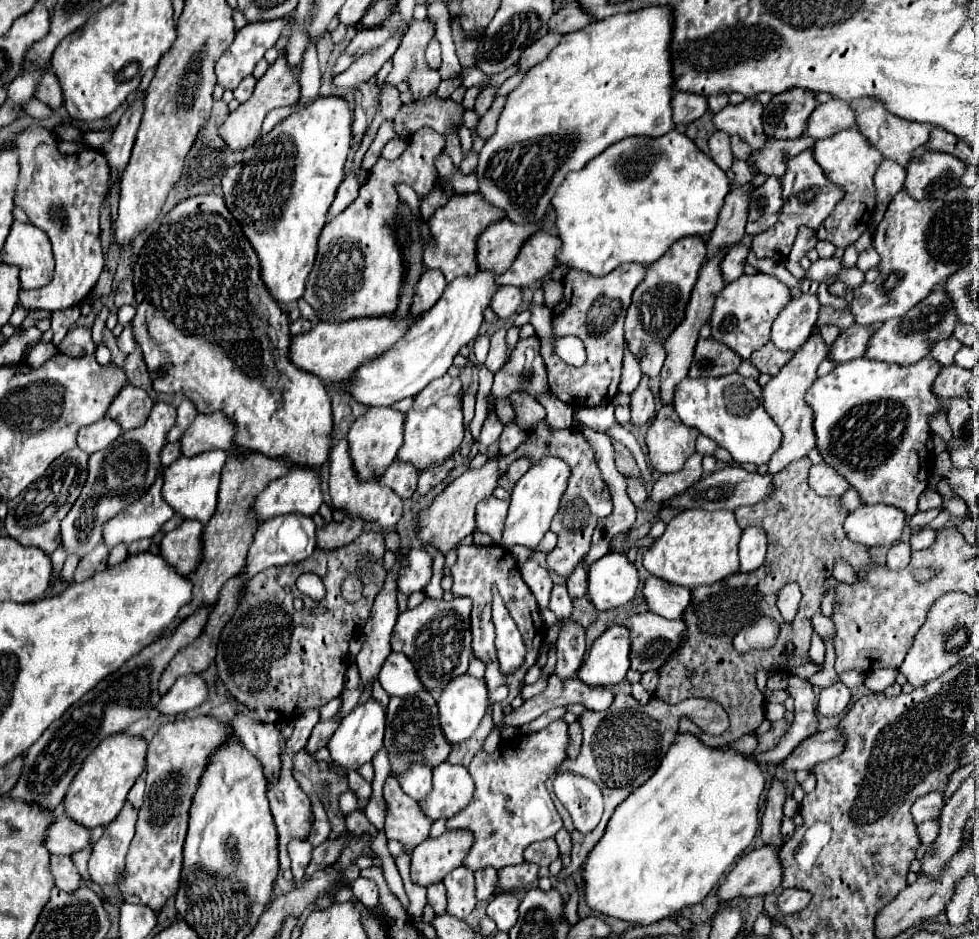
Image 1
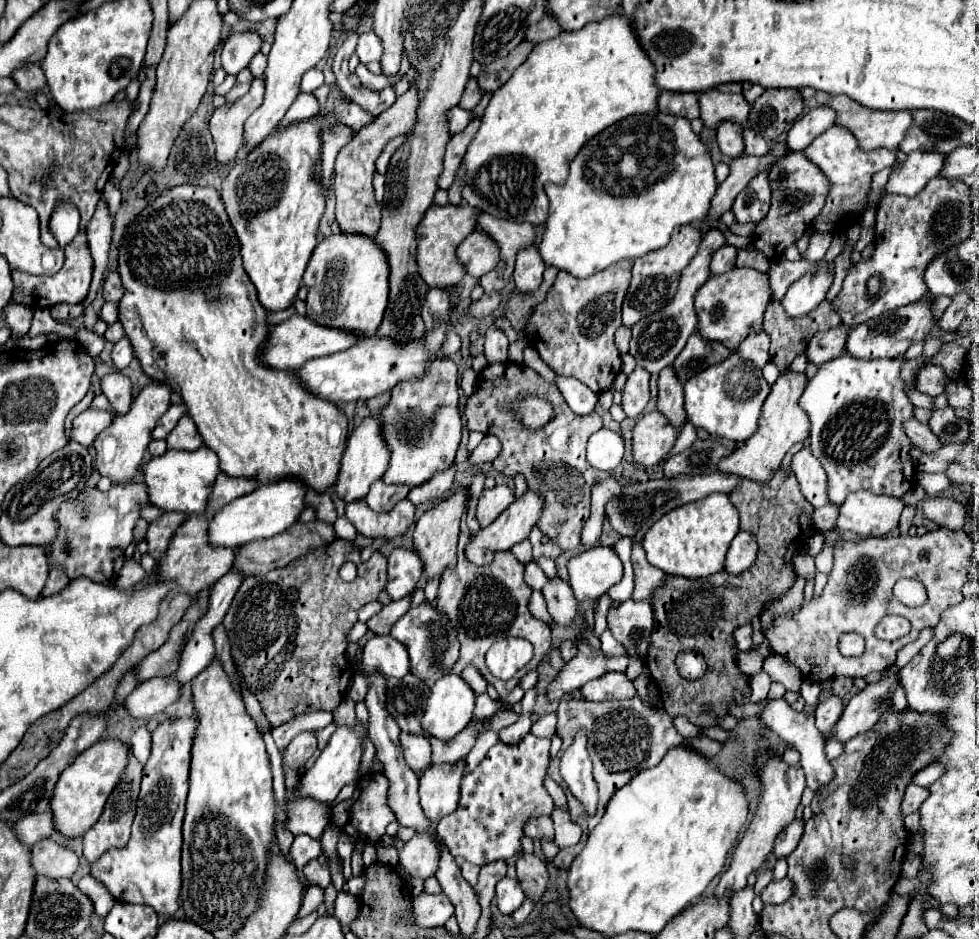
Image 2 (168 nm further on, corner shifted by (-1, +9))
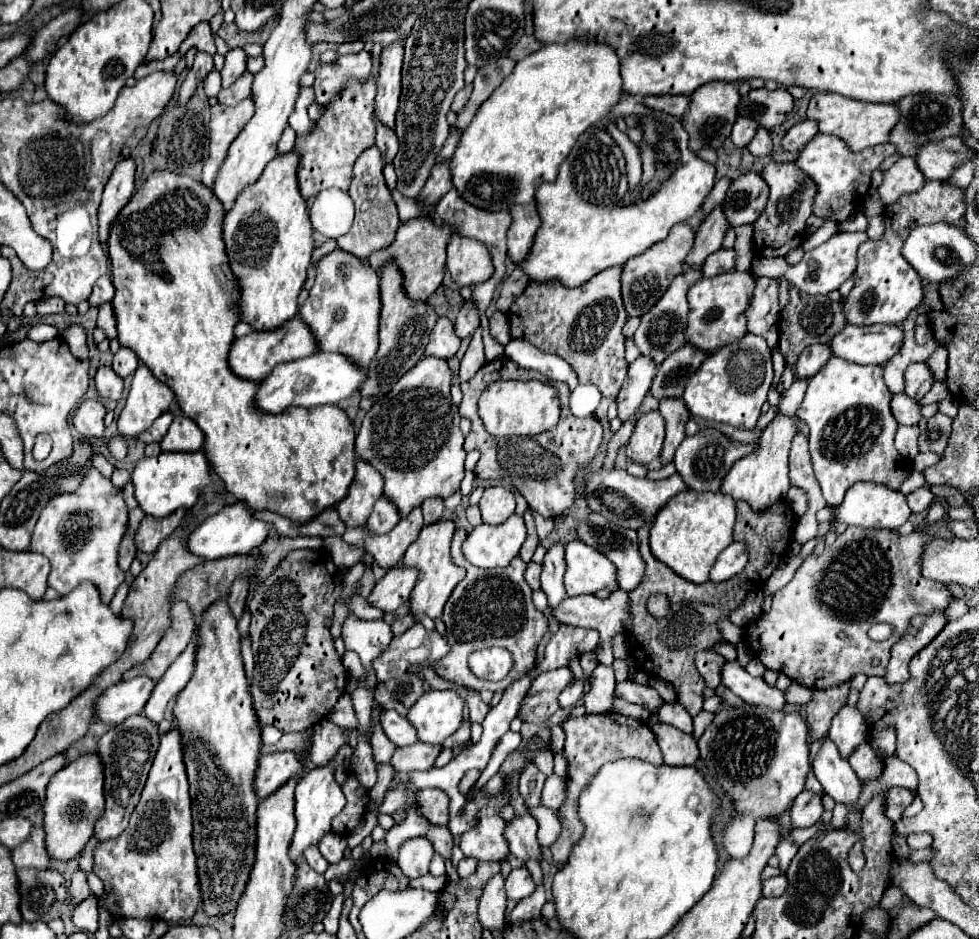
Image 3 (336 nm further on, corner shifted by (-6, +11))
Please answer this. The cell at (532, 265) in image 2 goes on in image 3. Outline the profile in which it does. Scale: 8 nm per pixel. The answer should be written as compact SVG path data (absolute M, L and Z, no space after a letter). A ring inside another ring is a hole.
M513 206L511 216L513 226L509 228L507 248L511 262L519 264L527 258L527 254L531 254L531 244L535 240L537 230L541 228L541 218L537 214L537 208L533 206Z

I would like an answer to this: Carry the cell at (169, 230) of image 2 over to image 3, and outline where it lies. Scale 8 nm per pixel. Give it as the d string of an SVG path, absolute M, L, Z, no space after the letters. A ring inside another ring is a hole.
M153 172L147 182L145 188L137 190L133 194L133 198L129 200L129 204L121 210L117 222L113 224L111 236L109 236L109 258L113 264L113 284L115 284L115 298L113 298L113 308L115 308L115 318L117 318L117 332L119 332L119 342L127 348L133 348L135 354L143 360L143 364L153 372L153 376L157 376L161 382L165 382L167 386L173 388L181 410L197 422L197 426L203 430L205 434L205 452L207 458L211 462L211 466L215 468L217 476L225 482L227 492L231 492L237 500L243 500L249 504L249 508L253 510L271 510L271 512L279 512L287 518L291 518L297 524L305 524L309 522L315 514L323 512L329 506L335 506L341 498L345 498L349 484L355 476L355 430L351 426L351 420L347 418L347 414L339 408L339 406L317 406L313 410L305 410L301 406L291 406L285 408L281 414L269 414L269 412L261 412L261 408L257 408L255 404L255 396L257 396L257 386L259 382L255 380L247 380L247 378L239 378L237 374L233 374L231 366L229 366L229 350L231 344L235 340L235 326L241 320L239 310L237 310L237 278L229 266L229 258L225 254L225 242L223 242L223 218L225 218L225 210L221 206L221 202L217 202L217 196L213 194L211 188L203 186L201 182L183 176L183 174L173 174L173 172Z

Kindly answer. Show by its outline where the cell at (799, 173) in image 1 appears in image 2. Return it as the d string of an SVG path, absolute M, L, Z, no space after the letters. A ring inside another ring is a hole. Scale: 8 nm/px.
M790 152L772 164L768 170L768 180L772 188L770 210L764 220L756 224L756 230L750 238L750 244L764 252L768 260L778 260L782 252L792 246L812 224L812 220L820 214L826 196L828 196L828 180L826 176L804 156L804 152Z

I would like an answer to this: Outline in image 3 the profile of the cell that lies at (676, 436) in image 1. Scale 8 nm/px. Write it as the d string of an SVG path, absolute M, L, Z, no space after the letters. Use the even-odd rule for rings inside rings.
M659 412L643 414L627 444L627 456L637 464L649 464L651 460L661 456L665 438L665 422Z

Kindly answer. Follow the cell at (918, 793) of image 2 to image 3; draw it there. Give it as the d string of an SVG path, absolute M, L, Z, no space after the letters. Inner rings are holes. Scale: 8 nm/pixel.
M891 788L887 792L887 818L897 822L903 816L903 810L915 800L915 790L909 788Z

